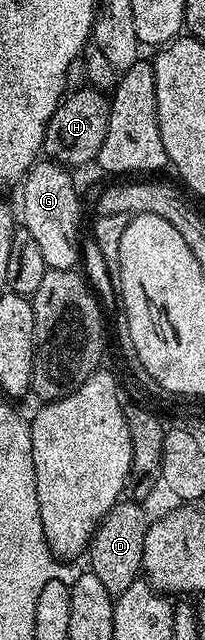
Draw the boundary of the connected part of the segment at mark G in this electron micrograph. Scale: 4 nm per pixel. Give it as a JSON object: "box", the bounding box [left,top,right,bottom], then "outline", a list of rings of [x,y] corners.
{"box":[19,159,81,269],"outline":[[[41,159],[33,168],[25,174],[21,189],[21,209],[19,205],[19,217],[23,220],[23,227],[31,231],[35,243],[39,243],[39,252],[42,253],[46,266],[51,269],[71,269],[78,263],[77,256],[81,253],[81,241],[77,238],[77,232],[81,229],[81,201],[77,198],[77,189],[73,186],[73,177],[68,168],[57,164],[55,161]]]}

